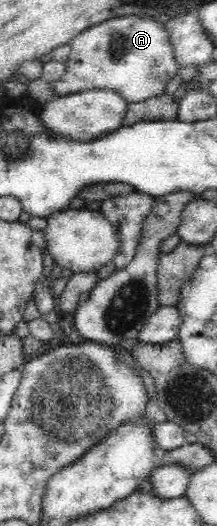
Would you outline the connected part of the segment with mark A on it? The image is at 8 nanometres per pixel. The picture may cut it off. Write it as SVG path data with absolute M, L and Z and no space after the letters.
M122 16L93 25L75 37L65 63L65 72L50 84L51 99L82 91L116 91L128 104L142 103L164 93L170 79L177 75L177 65L164 24L153 18Z

